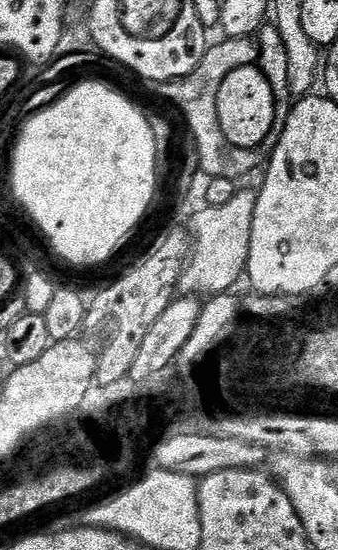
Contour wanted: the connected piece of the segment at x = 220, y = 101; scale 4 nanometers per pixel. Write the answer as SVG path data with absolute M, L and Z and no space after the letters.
M255 66L238 68L228 73L220 85L220 91L212 99L212 106L218 114L220 129L223 130L227 144L231 148L261 148L264 140L270 138L272 125L278 119L278 107L274 104L274 94L270 79L264 77L264 73Z

